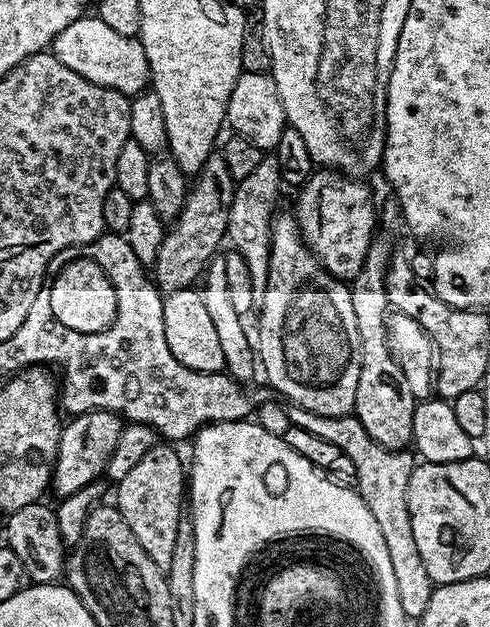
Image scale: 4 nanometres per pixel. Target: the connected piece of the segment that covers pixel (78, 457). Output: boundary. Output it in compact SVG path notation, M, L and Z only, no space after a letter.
M105 410L85 412L73 417L62 429L60 446L54 463L53 491L58 491L57 495L64 497L95 483L99 479L98 475L101 477L105 473L109 459L112 458L116 444L120 440L123 427L122 417L115 412L105 412Z

